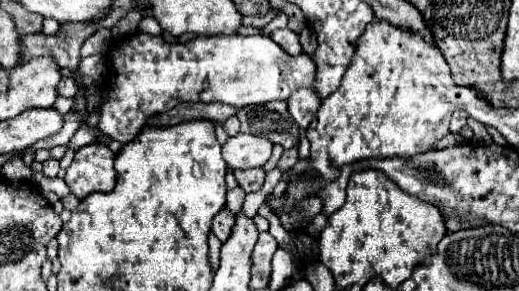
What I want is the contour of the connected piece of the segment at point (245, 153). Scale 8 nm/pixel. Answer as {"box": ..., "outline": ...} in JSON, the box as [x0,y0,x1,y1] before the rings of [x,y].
{"box":[223,132,273,168],"outline":[[[239,132],[223,144],[223,160],[229,168],[259,168],[271,158],[273,144],[267,138]]]}

